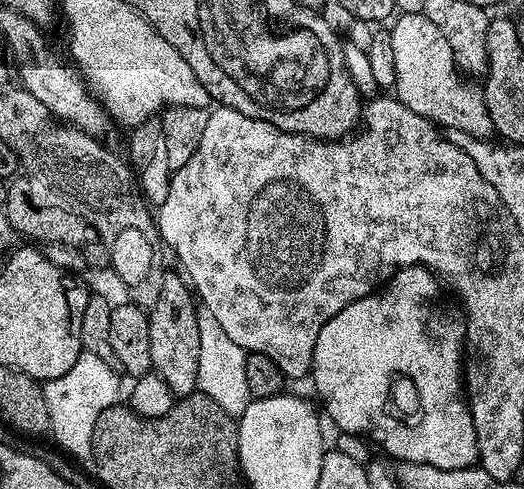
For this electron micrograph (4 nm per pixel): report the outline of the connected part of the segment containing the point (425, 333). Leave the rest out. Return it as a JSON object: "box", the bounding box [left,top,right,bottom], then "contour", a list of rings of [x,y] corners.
{"box":[311,264,478,468],"contour":[[[419,264],[415,266],[402,266],[393,273],[377,294],[365,293],[362,298],[355,298],[338,316],[334,316],[318,332],[318,340],[314,344],[312,353],[312,373],[311,381],[316,381],[316,390],[320,393],[320,398],[324,401],[323,413],[332,417],[332,422],[340,430],[345,430],[348,434],[369,434],[374,441],[380,442],[380,446],[389,454],[396,458],[397,463],[413,462],[414,464],[434,464],[434,468],[466,468],[475,466],[478,462],[478,440],[474,432],[474,420],[468,407],[466,397],[466,383],[463,376],[463,368],[466,361],[466,319],[455,305],[444,299],[444,294],[440,291],[441,279],[427,266]]]}

